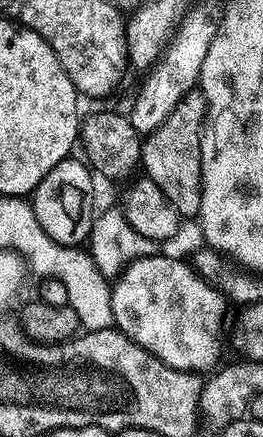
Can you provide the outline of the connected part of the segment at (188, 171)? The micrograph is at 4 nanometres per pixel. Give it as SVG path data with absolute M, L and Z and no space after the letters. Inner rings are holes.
M198 88L188 90L160 125L143 139L140 151L143 173L162 188L166 200L185 219L195 219L200 212L200 141L207 112L204 93Z

